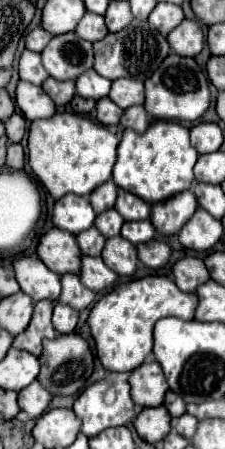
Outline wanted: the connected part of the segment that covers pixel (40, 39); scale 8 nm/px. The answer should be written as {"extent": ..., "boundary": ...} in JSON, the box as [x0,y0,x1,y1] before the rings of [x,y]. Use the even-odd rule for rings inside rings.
{"extent":[26,27,52,53],"boundary":[[[36,27],[34,31],[30,31],[26,35],[26,49],[42,53],[42,49],[50,43],[50,39],[52,39],[52,35],[48,31],[44,31],[42,27]]]}

